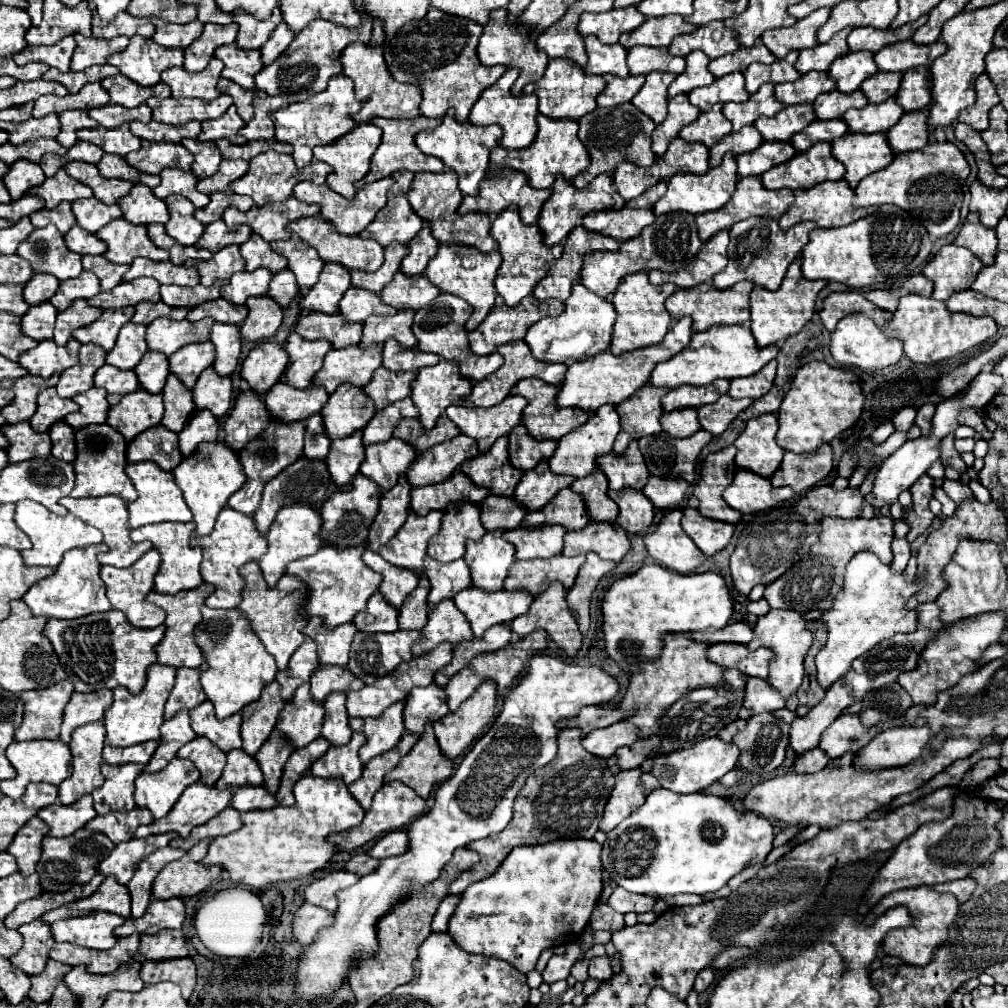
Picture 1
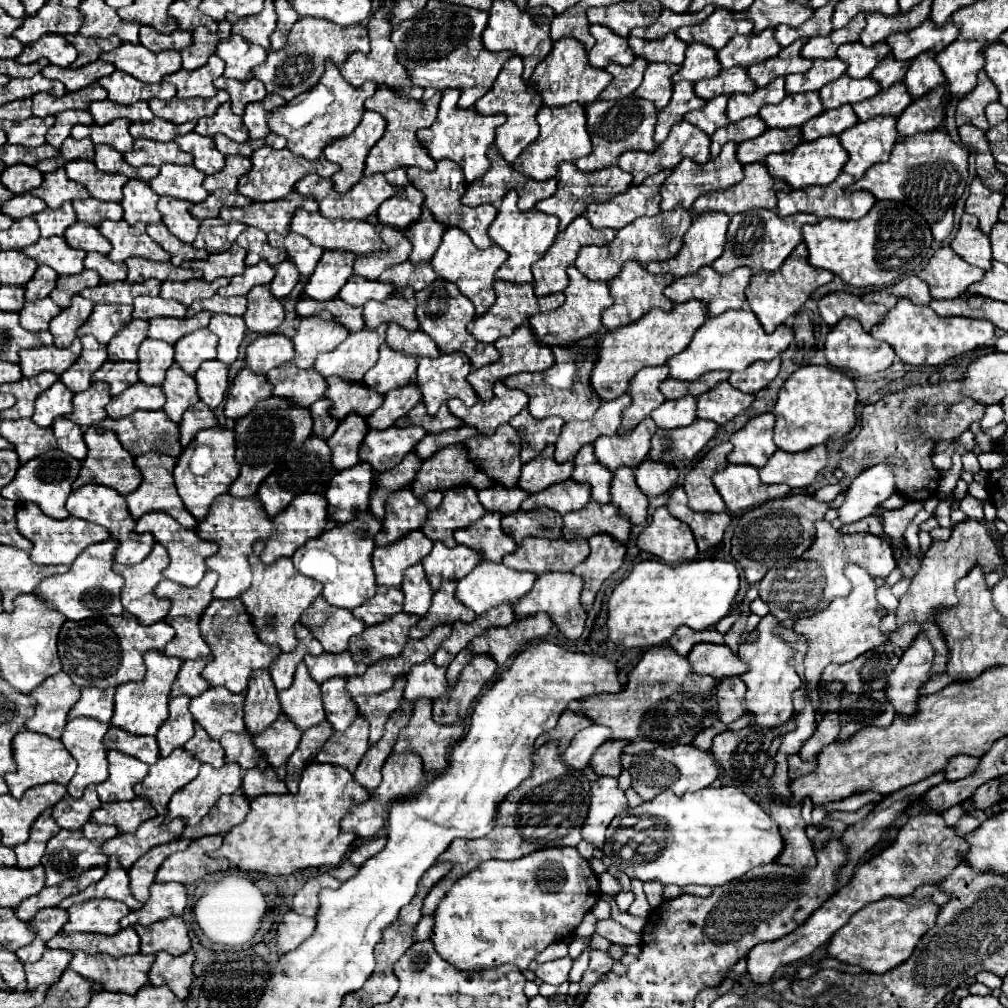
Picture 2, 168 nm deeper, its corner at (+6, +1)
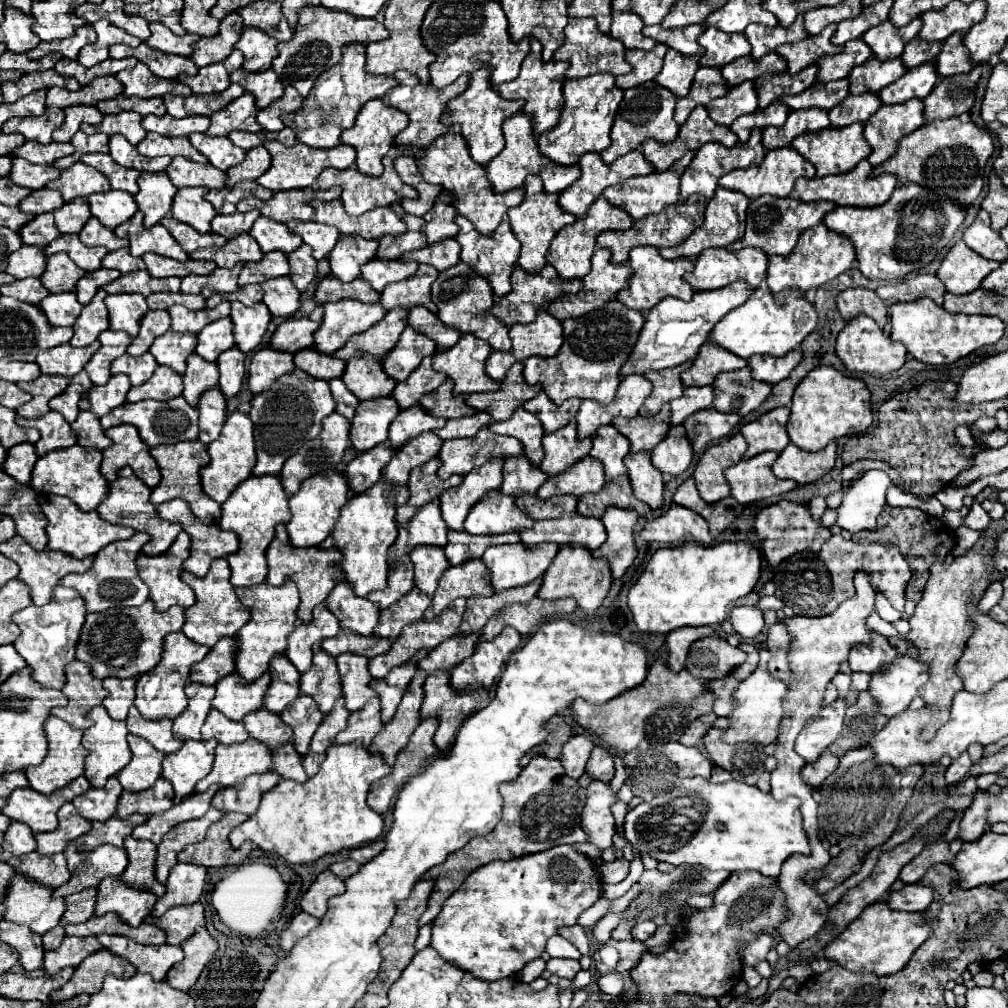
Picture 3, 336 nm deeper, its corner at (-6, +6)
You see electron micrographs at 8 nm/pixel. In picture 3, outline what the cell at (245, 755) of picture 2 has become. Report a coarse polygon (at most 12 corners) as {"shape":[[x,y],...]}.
{"shape":[[264,706],[244,718],[252,738],[270,750],[292,738],[280,714]]}

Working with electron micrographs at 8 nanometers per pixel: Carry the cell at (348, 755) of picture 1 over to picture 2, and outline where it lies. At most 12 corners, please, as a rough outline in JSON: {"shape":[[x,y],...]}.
{"shape":[[364,717],[332,733],[316,761],[354,773],[368,751]]}

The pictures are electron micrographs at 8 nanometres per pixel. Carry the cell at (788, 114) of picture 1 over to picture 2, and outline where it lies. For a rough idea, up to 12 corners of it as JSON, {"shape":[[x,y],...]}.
{"shape":[[818,93],[786,95],[760,109],[768,129],[802,127],[820,115]]}

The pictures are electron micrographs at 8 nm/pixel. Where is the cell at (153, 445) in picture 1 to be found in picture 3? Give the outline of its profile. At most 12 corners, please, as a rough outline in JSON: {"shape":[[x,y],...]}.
{"shape":[[182,396],[124,404],[104,430],[132,424],[152,448],[198,438],[198,410]]}

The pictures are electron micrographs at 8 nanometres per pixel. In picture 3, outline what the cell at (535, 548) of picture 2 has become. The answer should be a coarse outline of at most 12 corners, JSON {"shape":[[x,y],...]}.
{"shape":[[562,514],[524,528],[522,542],[582,544],[606,540],[600,518]]}

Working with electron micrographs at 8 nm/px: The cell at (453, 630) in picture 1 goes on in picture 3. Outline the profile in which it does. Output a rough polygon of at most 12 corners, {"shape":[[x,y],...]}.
{"shape":[[480,558],[450,566],[432,598],[438,616],[464,596],[492,596]]}

